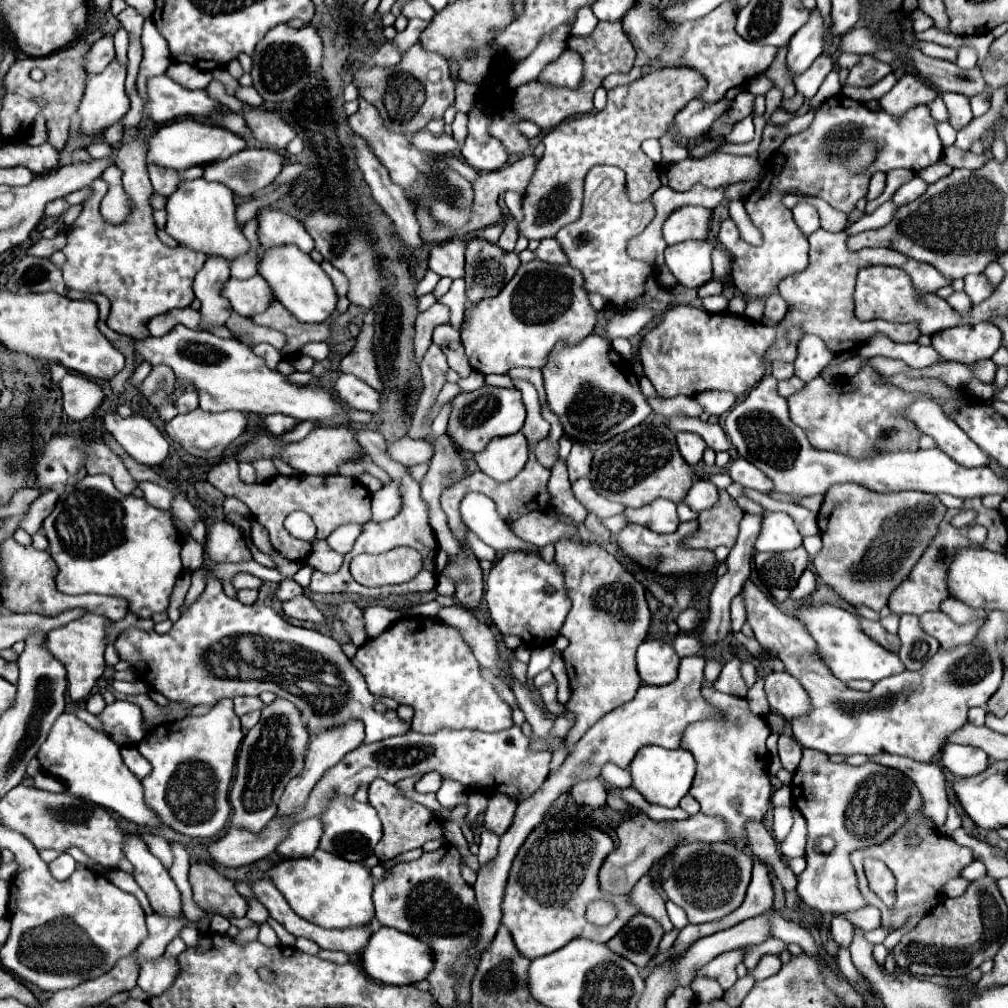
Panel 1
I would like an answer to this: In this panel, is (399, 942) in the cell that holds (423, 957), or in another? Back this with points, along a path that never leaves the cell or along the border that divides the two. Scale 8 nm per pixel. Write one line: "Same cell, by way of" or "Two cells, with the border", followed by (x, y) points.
Same cell, by way of (412, 955)

